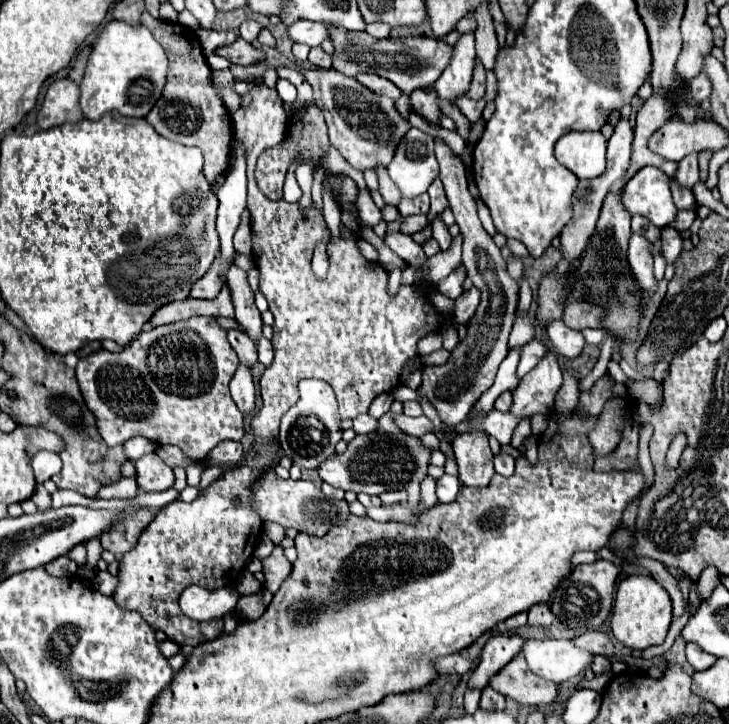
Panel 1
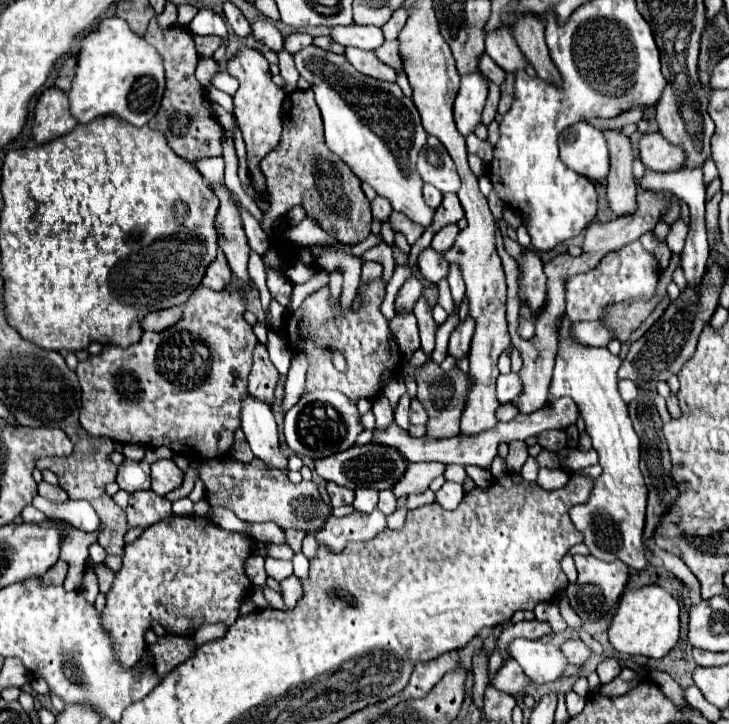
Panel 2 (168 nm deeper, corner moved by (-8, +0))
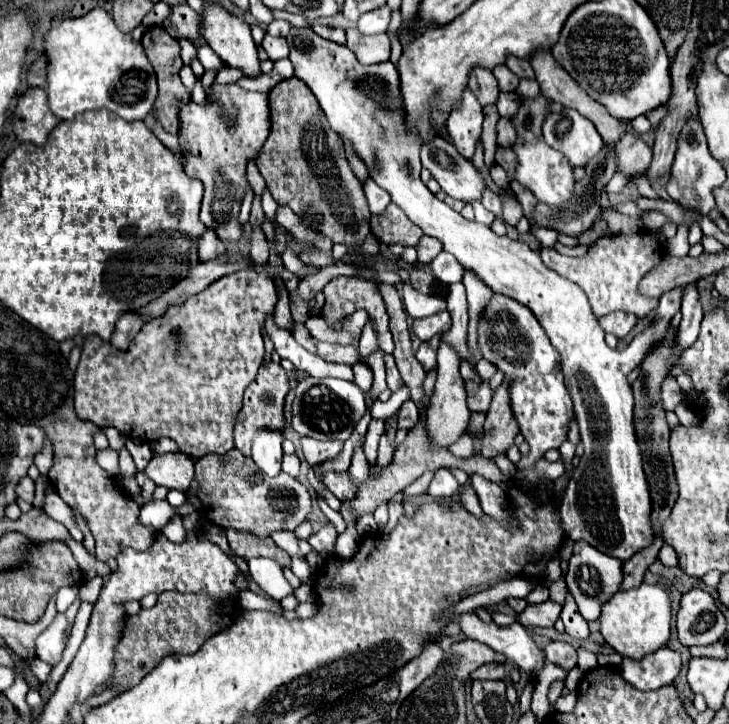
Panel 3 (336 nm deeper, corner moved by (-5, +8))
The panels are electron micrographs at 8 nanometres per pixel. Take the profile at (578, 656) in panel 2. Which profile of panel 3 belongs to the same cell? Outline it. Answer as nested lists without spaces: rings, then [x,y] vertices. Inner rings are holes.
[[[561,640],[549,642],[545,646],[545,656],[553,664],[561,666],[563,670],[571,670],[571,668],[577,666],[577,652],[575,652],[575,648],[571,644],[567,644],[567,642],[561,642]]]

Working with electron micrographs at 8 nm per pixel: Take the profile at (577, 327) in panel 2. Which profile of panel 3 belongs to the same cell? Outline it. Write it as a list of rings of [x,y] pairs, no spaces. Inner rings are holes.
[[[611,312],[603,318],[599,318],[599,324],[605,332],[609,334],[615,334],[617,338],[625,338],[637,324],[637,316],[635,314],[629,314],[629,312]]]

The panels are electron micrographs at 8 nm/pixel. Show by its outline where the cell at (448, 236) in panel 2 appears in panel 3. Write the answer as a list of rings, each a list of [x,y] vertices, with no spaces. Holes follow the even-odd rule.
[[[423,236],[419,240],[419,244],[415,246],[417,250],[417,262],[421,262],[423,266],[427,266],[427,262],[431,262],[439,252],[441,252],[441,242],[437,242],[437,238],[429,238],[429,236]]]

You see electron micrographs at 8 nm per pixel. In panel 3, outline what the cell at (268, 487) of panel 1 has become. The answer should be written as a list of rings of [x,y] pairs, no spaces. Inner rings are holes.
[[[237,448],[223,456],[207,454],[199,458],[195,464],[195,480],[185,492],[185,498],[199,512],[203,506],[207,520],[219,528],[245,530],[259,538],[267,538],[277,530],[295,530],[311,512],[311,496],[297,478],[285,472],[269,478],[257,470],[253,458],[243,456]]]

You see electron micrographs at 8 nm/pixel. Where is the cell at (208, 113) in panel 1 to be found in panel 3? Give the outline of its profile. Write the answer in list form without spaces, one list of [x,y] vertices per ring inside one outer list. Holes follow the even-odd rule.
[[[161,26],[157,28],[149,28],[143,38],[141,38],[141,44],[145,48],[145,54],[151,62],[151,66],[155,68],[155,74],[157,74],[157,82],[159,82],[159,96],[157,96],[157,102],[155,102],[155,110],[157,110],[157,116],[165,128],[165,132],[169,134],[177,134],[179,130],[179,108],[181,104],[187,104],[191,100],[191,94],[189,90],[181,84],[181,78],[179,78],[179,68],[183,66],[181,62],[181,56],[179,56],[179,44],[175,38],[171,38]]]

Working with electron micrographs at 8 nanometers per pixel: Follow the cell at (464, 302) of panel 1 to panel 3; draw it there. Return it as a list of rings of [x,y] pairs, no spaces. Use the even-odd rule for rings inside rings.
[[[441,342],[439,352],[437,352],[437,362],[439,362],[437,382],[435,382],[433,402],[429,404],[429,414],[427,414],[429,434],[431,434],[433,442],[437,442],[437,446],[451,446],[465,432],[465,426],[469,424],[471,412],[465,404],[465,388],[463,388],[463,378],[459,374],[459,358],[449,344]]]

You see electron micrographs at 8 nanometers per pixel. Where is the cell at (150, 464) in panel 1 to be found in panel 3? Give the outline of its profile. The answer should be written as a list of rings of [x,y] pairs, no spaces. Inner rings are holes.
[[[183,452],[153,456],[145,474],[159,486],[185,492],[193,482],[193,458]]]

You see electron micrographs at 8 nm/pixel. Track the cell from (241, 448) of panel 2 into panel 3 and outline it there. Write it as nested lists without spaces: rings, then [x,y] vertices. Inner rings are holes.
[[[269,362],[269,364],[259,368],[259,374],[257,374],[255,382],[251,382],[249,388],[245,390],[243,408],[237,416],[237,424],[235,424],[235,448],[237,450],[241,450],[245,456],[251,456],[251,442],[255,430],[269,428],[269,430],[281,432],[285,428],[283,404],[285,404],[287,392],[289,392],[289,378],[287,378],[287,372],[283,370],[281,364]]]

